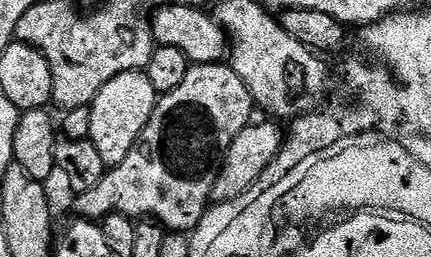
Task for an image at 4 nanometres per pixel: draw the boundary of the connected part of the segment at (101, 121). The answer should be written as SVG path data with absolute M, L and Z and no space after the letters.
M144 71L122 73L108 82L98 93L98 97L91 106L88 138L91 139L94 149L102 153L105 168L111 169L118 166L122 161L126 161L128 155L137 150L140 135L146 129L156 108L157 98L154 85L150 85Z

